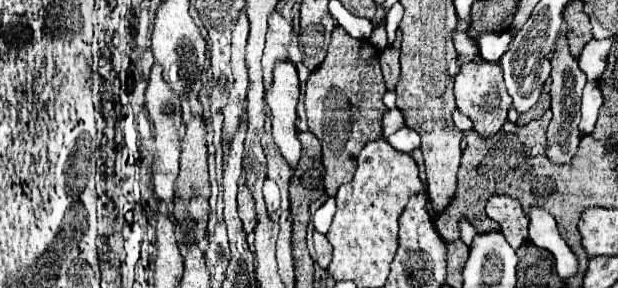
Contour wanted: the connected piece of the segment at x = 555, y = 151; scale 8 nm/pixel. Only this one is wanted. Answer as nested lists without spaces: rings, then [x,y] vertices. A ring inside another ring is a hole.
[[[561,35],[557,45],[555,45],[551,65],[553,65],[553,73],[551,73],[553,83],[551,83],[549,95],[551,95],[553,119],[551,119],[549,129],[547,129],[547,155],[555,163],[567,163],[575,155],[579,139],[581,139],[581,133],[579,133],[579,101],[581,101],[581,91],[583,91],[587,79],[585,79],[583,71],[579,69],[577,59],[571,57],[565,35]]]

